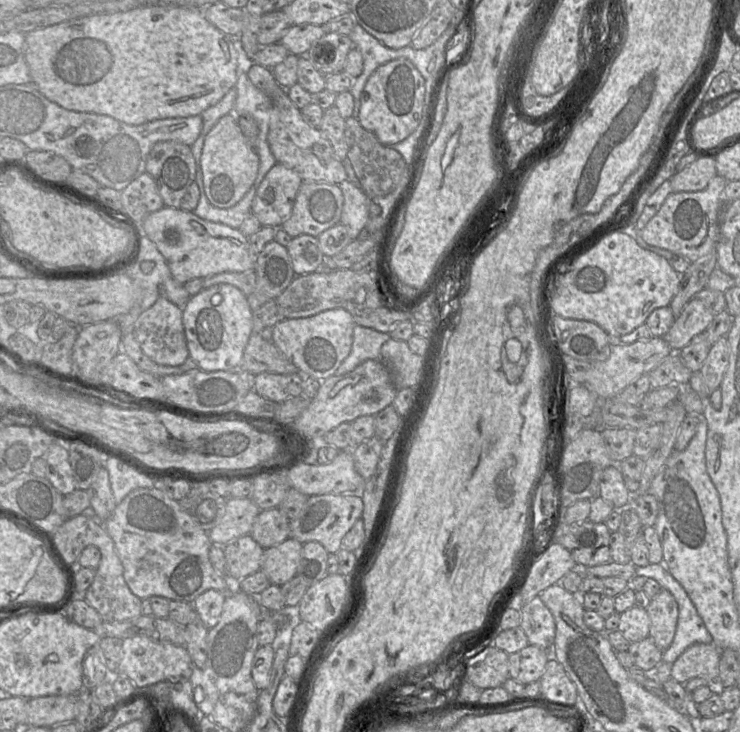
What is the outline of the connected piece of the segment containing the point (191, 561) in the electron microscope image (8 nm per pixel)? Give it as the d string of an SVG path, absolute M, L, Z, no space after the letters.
M137 488L131 491L119 504L111 516L101 522L112 538L118 557L124 569L124 580L131 592L141 600L151 596L164 597L170 601L193 603L209 589L232 593L235 590L227 576L222 576L212 565L209 552L212 542L208 535L194 522L190 514L183 510L178 501L158 488Z

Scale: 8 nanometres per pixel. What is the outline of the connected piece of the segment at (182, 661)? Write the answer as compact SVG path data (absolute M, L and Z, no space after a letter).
M146 636L123 639L118 674L128 677L136 688L150 688L168 678L184 677L190 679L193 668L194 664L186 647L156 642Z

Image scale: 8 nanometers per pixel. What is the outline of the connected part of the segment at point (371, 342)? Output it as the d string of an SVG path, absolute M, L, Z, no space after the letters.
M355 325L350 354L335 371L335 375L346 374L366 360L379 360L381 358L381 347L390 338L388 333Z

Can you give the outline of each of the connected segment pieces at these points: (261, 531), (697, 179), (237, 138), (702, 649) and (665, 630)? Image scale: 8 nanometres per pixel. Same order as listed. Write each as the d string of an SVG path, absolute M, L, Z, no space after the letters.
M279 508L261 510L249 533L264 549L282 543L290 535L290 519Z
M696 158L693 163L677 171L670 178L672 192L702 191L715 175L717 175L715 159Z
M233 112L222 116L206 135L200 167L205 195L218 208L234 206L253 185L258 174L259 157L241 132Z
M695 643L672 664L671 678L683 685L693 678L704 678L718 686L720 658L721 650L714 643Z
M662 588L646 610L651 620L649 637L664 652L672 644L676 633L678 603L668 590Z

